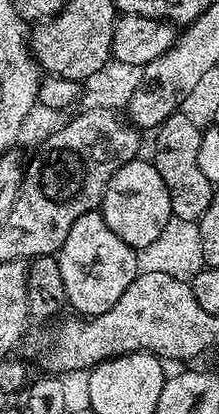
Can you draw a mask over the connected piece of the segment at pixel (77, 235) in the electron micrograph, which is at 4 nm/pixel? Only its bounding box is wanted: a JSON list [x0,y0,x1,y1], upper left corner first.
[57,211,140,319]

